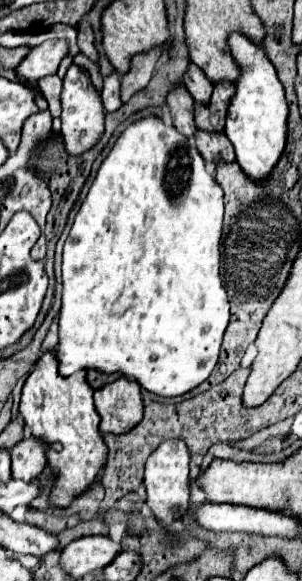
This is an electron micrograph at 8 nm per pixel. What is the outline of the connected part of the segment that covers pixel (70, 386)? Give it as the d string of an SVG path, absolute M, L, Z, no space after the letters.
M54 350L44 352L36 360L34 370L28 374L22 388L20 412L24 422L32 428L32 436L42 438L52 446L48 448L46 458L58 474L56 486L50 494L50 502L56 506L68 506L74 496L84 492L96 480L106 462L106 444L98 432L100 416L92 404L92 392L94 390L90 390L90 384L86 382L86 370L80 370L70 378L58 374L58 354Z

